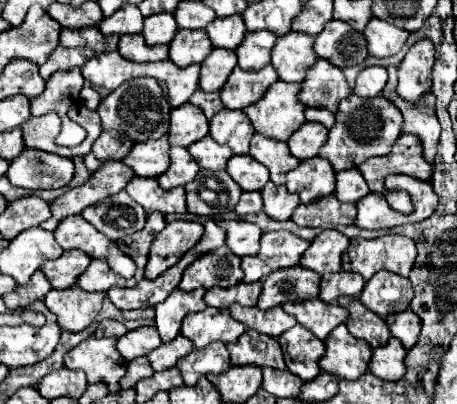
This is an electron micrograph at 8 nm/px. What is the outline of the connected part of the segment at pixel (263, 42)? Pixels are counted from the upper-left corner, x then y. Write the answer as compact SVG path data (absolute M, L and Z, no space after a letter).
M246 32L240 48L236 48L238 66L242 70L260 70L270 62L270 52L276 44L272 32Z

